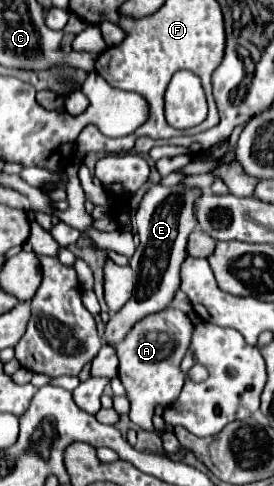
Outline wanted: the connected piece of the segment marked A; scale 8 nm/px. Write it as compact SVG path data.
M168 307L136 323L134 329L126 335L126 339L116 345L120 359L118 377L128 391L128 399L132 405L130 419L140 429L156 431L152 423L154 407L156 405L166 407L174 403L174 399L178 399L184 385L184 373L180 373L180 361L184 359L190 347L192 333L194 333L194 323L190 321L190 317L178 309Z

